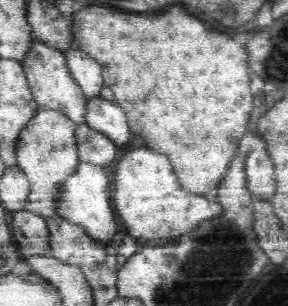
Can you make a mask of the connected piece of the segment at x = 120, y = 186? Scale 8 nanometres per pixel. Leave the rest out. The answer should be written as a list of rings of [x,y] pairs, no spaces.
[[[132,149],[123,152],[115,167],[114,207],[126,225],[128,234],[158,243],[160,239],[180,237],[198,227],[200,221],[207,221],[224,213],[218,202],[206,201],[202,195],[186,193],[178,183],[168,157],[152,149]]]

